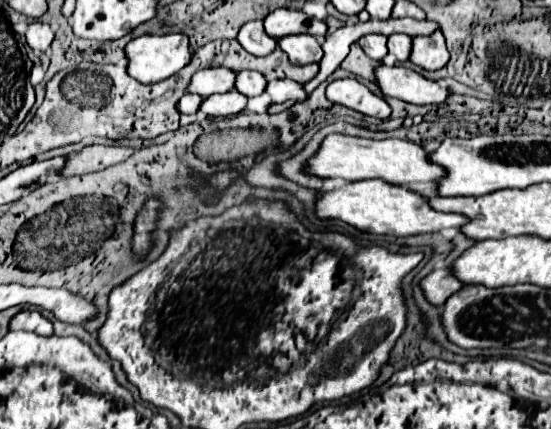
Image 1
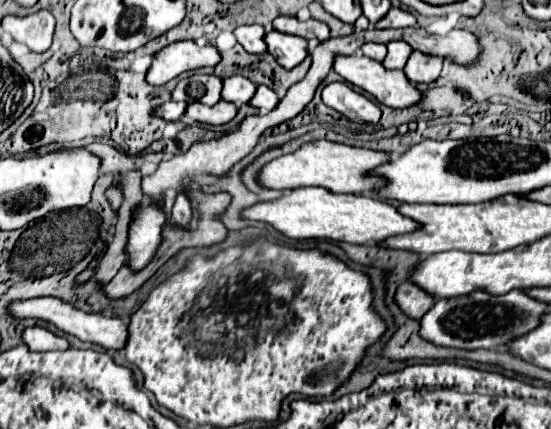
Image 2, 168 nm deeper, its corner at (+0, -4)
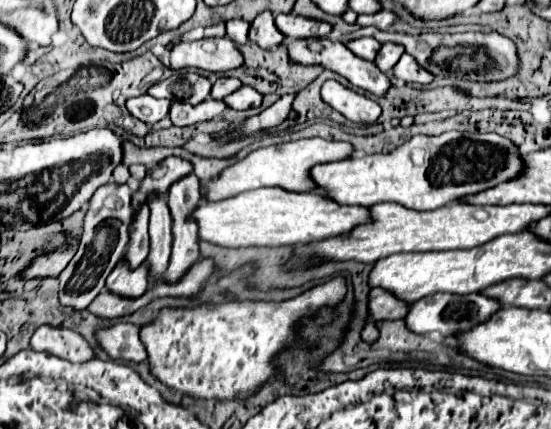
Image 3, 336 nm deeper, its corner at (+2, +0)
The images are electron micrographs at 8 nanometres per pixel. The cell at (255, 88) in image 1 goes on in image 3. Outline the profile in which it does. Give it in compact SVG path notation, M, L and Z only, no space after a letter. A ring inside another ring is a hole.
M218 78L218 80L214 82L214 86L212 86L210 96L216 98L216 100L224 100L228 94L236 92L240 86L242 86L242 84L240 84L240 80L236 80L236 78Z

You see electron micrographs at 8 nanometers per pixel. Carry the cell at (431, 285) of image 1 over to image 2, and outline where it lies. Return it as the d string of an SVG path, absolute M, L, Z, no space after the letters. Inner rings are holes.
M404 282L396 288L394 294L394 302L398 304L398 308L414 320L420 320L428 310L430 304L434 304L434 298L428 296L426 292L422 292L418 286L414 286L412 282Z

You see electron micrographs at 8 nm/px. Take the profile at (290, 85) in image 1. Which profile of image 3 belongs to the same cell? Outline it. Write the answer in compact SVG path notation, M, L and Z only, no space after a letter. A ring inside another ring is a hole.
M240 88L236 90L232 96L226 96L224 102L226 106L234 108L234 110L248 110L248 108L258 108L262 104L262 94L256 92L254 88Z

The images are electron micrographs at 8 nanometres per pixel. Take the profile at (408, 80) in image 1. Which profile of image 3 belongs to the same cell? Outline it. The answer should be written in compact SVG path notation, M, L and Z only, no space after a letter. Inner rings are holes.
M308 38L308 40L286 40L286 46L288 46L288 52L292 56L294 62L300 62L300 64L322 64L324 68L332 70L332 72L338 72L340 76L344 76L352 86L356 88L364 88L366 92L374 94L374 96L386 96L392 82L388 80L388 76L384 72L380 72L380 68L376 68L376 62L370 62L370 60L364 60L364 58L358 58L356 54L352 54L344 44L340 42L332 42L328 38Z

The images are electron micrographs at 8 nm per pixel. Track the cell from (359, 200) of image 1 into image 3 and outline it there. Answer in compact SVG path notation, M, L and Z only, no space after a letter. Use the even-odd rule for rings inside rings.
M260 188L218 202L200 202L194 218L198 220L200 240L232 248L310 244L372 222L368 208L336 204L332 200L324 200L318 192L284 192L284 188Z

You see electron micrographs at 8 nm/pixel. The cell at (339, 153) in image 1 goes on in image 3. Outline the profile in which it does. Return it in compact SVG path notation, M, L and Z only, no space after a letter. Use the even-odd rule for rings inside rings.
M308 138L308 140L296 140L296 142L278 144L278 146L258 148L250 152L244 160L228 166L216 180L212 180L208 184L206 196L208 200L224 200L224 198L232 198L242 192L250 192L250 190L266 188L266 186L280 186L290 192L308 192L312 190L312 180L308 180L308 168L314 168L316 164L344 160L352 156L352 152L354 148L348 142L334 142L324 138Z

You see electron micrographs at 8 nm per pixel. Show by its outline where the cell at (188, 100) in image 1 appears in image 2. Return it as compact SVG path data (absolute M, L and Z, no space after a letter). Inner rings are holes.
M164 102L162 106L156 108L156 116L162 118L162 120L176 120L184 114L186 110L186 104L178 104L178 102Z

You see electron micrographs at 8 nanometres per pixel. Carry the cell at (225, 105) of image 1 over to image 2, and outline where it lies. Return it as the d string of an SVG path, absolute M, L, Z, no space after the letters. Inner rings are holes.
M220 100L220 102L214 104L214 106L204 106L204 104L194 104L194 102L190 102L184 114L186 114L188 118L200 122L200 124L214 124L214 126L218 126L218 124L230 122L230 120L236 116L236 112L238 112L238 108L236 108L234 104Z

